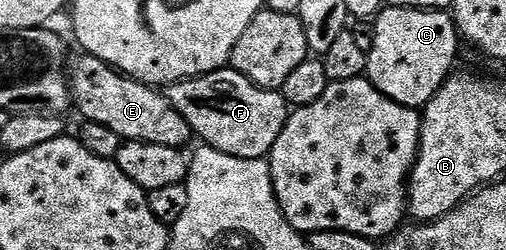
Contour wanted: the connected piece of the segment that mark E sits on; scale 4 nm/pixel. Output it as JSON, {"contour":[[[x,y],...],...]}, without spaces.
{"contour":[[[78,54],[78,59],[68,64],[67,74],[69,77],[69,90],[72,102],[75,104],[75,111],[82,116],[82,120],[107,125],[107,129],[115,129],[123,141],[130,143],[150,143],[151,145],[167,145],[168,147],[184,148],[188,139],[194,138],[193,130],[182,114],[174,105],[168,101],[165,93],[158,88],[150,87],[147,83],[141,83],[137,79],[130,79],[127,75],[122,75],[114,67],[108,67],[103,61],[99,61],[94,55]]]}

